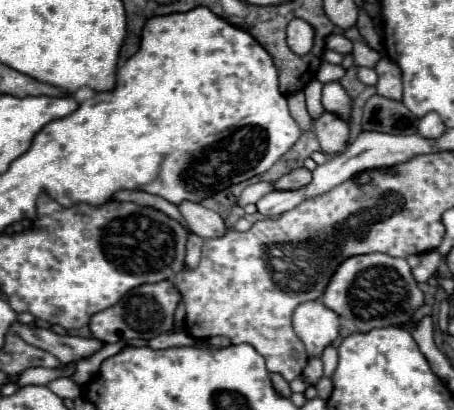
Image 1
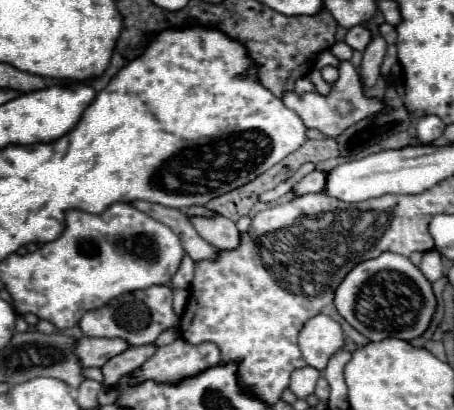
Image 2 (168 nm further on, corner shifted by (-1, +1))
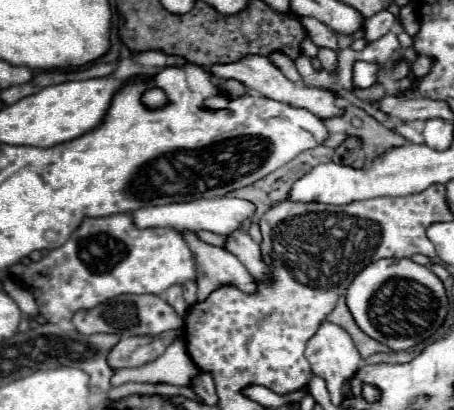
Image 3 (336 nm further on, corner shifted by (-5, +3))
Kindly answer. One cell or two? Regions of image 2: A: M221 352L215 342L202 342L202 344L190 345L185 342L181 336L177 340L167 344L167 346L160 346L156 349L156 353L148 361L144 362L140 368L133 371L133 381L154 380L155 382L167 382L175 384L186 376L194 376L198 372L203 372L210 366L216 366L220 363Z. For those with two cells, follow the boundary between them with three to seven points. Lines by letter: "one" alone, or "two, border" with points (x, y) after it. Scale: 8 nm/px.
A: one

